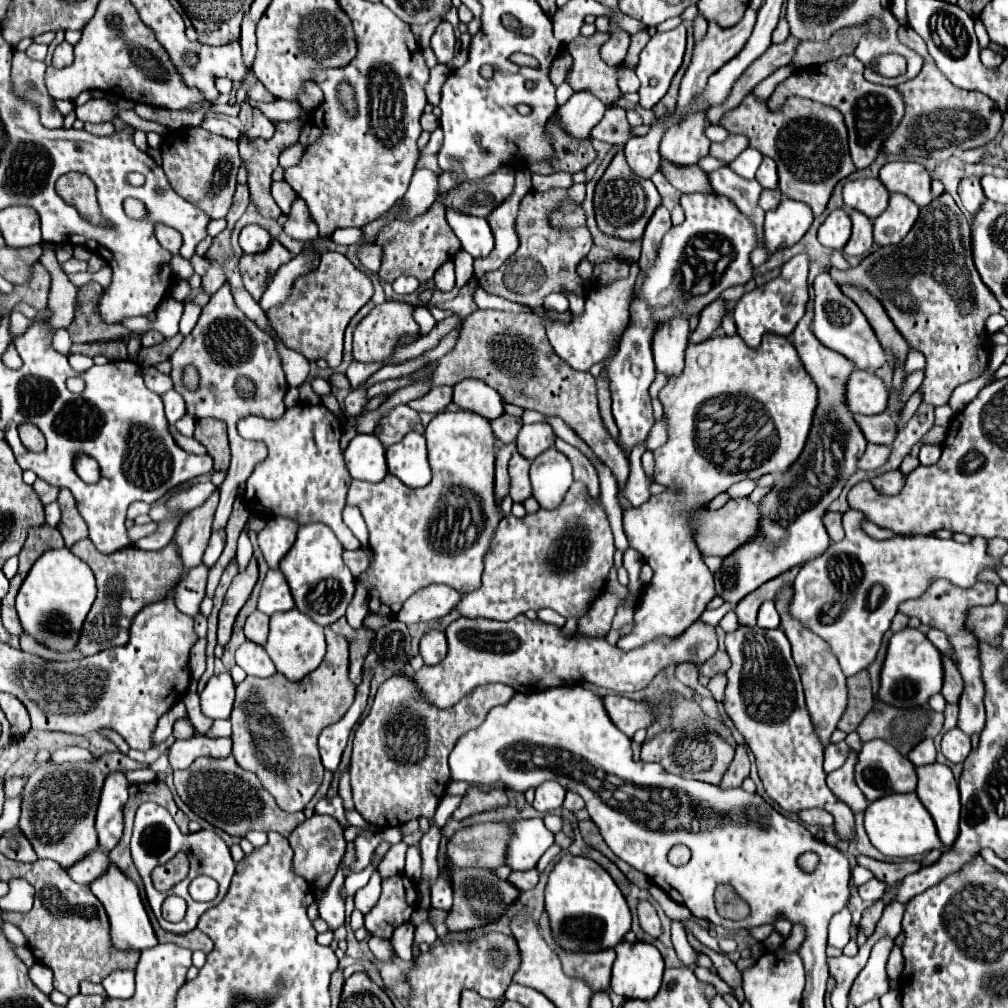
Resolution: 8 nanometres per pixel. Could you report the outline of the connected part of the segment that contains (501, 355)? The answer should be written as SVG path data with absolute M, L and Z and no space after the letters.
M477 309L463 321L461 337L451 355L439 359L435 373L423 377L423 381L433 381L433 387L453 387L459 381L471 377L481 379L489 387L499 391L505 403L513 403L523 409L533 409L549 417L561 417L593 449L597 459L611 467L617 481L625 487L629 475L629 461L625 459L623 451L617 447L599 417L595 377L591 377L589 371L583 373L575 371L573 367L567 367L567 363L563 363L563 359L559 359L555 351L551 351L551 343L545 335L545 325L539 323L539 315Z

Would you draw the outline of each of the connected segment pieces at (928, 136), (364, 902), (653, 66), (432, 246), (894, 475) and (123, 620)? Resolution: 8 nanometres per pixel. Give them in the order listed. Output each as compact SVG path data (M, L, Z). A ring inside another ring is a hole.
M905 25L905 27L899 27L897 37L899 37L899 41L901 41L905 47L917 51L917 53L925 59L925 65L923 65L923 71L921 71L915 79L907 81L907 83L901 83L901 85L897 87L899 93L901 93L901 97L903 97L903 103L905 103L905 115L903 115L899 127L897 127L895 131L891 131L891 135L889 135L887 141L883 143L881 153L887 153L887 149L889 149L891 155L901 155L901 157L905 157L905 159L933 157L933 159L937 159L937 161L943 161L943 159L949 159L955 151L977 149L977 147L983 147L983 145L991 143L991 141L997 137L997 133L1001 131L1001 123L1003 123L1003 113L997 109L995 101L993 101L991 97L979 93L979 91L965 91L965 89L961 89L961 87L955 87L955 85L937 69L935 61L933 61L931 55L927 53L927 47L925 47L923 39L919 39L919 35L917 35L911 27L907 27L907 25Z
M373 853L373 859L371 859L375 871L371 875L370 880L363 890L359 890L354 896L355 908L362 912L363 915L367 914L371 907L373 907L378 901L381 893L381 875L377 871L377 865L381 863L381 857L377 853Z
M679 25L673 31L667 33L655 33L645 49L639 55L637 63L637 77L640 88L639 105L643 109L653 109L655 103L663 99L663 95L669 89L669 83L679 69L685 53L685 27ZM657 79L657 85L651 87L649 81Z
M441 173L439 176L439 193L433 207L427 213L423 213L411 221L399 221L399 219L389 221L379 229L375 243L383 249L383 259L381 259L381 269L377 275L383 281L393 283L401 275L413 275L415 279L419 279L419 283L427 283L433 279L435 271L443 263L453 261L455 253L461 249L461 243L445 219L445 207L442 203L442 198L453 186L452 176L449 173Z
M895 469L895 471L887 471L883 475L877 475L875 479L871 479L871 483L883 493L883 495L897 495L905 483L905 475Z
M83 539L73 543L71 551L91 567L97 579L97 589L99 589L97 599L85 619L83 635L77 647L83 655L95 655L107 647L125 645L129 641L129 627L133 617L145 605L161 601L167 595L167 591L177 583L183 571L183 561L173 541L159 551L143 551L143 549L131 547L127 551L99 555L99 551L91 547L91 541Z

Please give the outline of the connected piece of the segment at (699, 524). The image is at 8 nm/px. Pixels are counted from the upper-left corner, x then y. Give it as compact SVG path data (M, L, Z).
M749 497L731 499L717 511L701 511L693 519L693 529L695 529L695 541L703 555L729 557L741 545L751 543L751 539L759 537L759 533L761 533L761 505L753 503Z

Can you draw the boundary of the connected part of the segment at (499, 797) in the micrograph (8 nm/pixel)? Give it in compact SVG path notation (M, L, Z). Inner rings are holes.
M469 789L465 793L463 803L457 807L457 811L453 813L455 821L463 821L471 815L483 813L483 811L491 811L497 807L505 807L507 805L507 795L505 791L493 791L493 793L481 793L477 789Z

